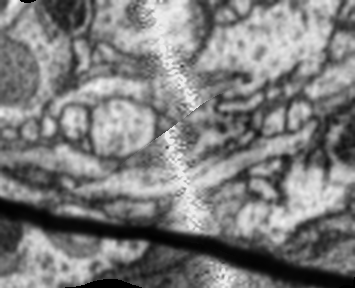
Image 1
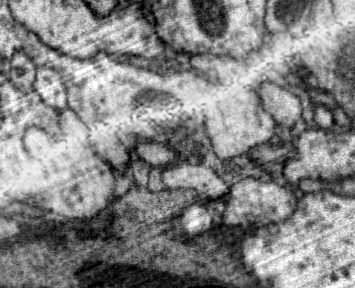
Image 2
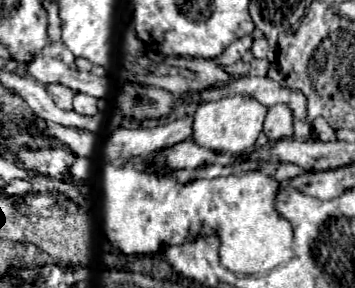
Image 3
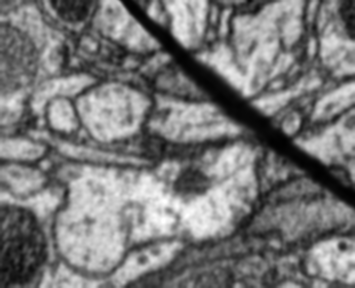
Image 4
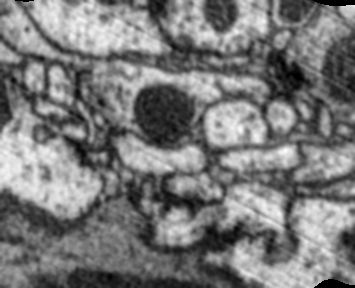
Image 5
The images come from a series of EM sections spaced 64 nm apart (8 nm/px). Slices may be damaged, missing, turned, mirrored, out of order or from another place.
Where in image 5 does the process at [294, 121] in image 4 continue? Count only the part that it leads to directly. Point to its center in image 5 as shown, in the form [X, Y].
[35, 74]

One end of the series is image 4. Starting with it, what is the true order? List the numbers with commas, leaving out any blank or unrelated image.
4, 3, 1, 5, 2

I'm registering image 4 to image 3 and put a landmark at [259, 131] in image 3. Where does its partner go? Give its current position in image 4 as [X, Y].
[87, 124]

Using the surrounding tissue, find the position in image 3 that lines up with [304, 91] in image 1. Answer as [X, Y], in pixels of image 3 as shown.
[53, 67]

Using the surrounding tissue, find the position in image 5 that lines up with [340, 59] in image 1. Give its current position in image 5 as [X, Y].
[0, 36]

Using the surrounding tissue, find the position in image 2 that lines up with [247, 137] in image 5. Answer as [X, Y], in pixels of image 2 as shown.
[255, 132]

